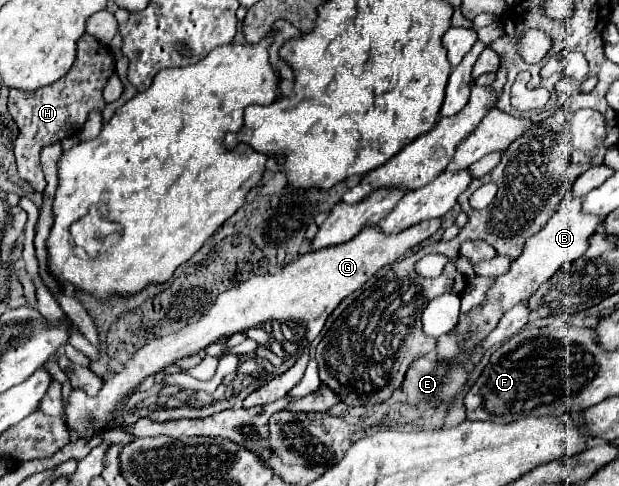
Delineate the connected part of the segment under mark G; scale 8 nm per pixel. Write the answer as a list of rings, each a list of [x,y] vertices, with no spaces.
[[[433,219],[433,221],[423,221],[419,225],[413,225],[413,227],[407,227],[405,231],[399,231],[399,233],[393,233],[393,235],[385,235],[385,231],[379,231],[379,225],[373,225],[373,227],[365,227],[361,229],[361,235],[355,235],[349,243],[341,243],[337,247],[325,247],[325,251],[309,251],[309,253],[303,253],[297,261],[291,261],[287,263],[279,273],[275,275],[253,275],[249,277],[245,283],[221,293],[217,299],[215,299],[215,305],[211,307],[209,313],[205,313],[197,323],[193,325],[187,325],[185,329],[177,331],[177,333],[171,333],[171,335],[165,335],[165,337],[159,337],[159,339],[153,339],[149,343],[145,343],[141,347],[141,351],[137,351],[133,355],[133,359],[129,359],[123,369],[115,375],[109,375],[103,383],[103,389],[97,393],[97,397],[89,397],[85,395],[83,391],[75,389],[67,401],[67,407],[65,407],[65,423],[71,431],[75,431],[79,437],[85,437],[89,439],[93,435],[95,429],[105,429],[111,425],[115,428],[117,425],[125,425],[125,423],[119,423],[117,419],[107,420],[105,415],[107,415],[107,405],[109,405],[109,413],[113,415],[113,409],[117,411],[117,405],[123,403],[123,399],[127,399],[141,383],[145,377],[149,375],[157,375],[161,373],[167,365],[171,363],[177,363],[179,359],[183,357],[189,357],[189,355],[195,355],[203,349],[207,349],[211,343],[219,341],[221,337],[231,337],[233,333],[239,333],[239,331],[247,331],[249,327],[263,327],[265,323],[269,321],[279,321],[279,323],[301,323],[305,325],[307,329],[307,341],[311,343],[319,331],[323,329],[327,317],[335,311],[335,307],[347,297],[351,295],[353,291],[357,291],[371,275],[375,275],[381,267],[393,263],[395,259],[399,259],[405,251],[417,247],[419,243],[423,243],[427,237],[431,237],[439,227],[441,227],[443,219]]]

